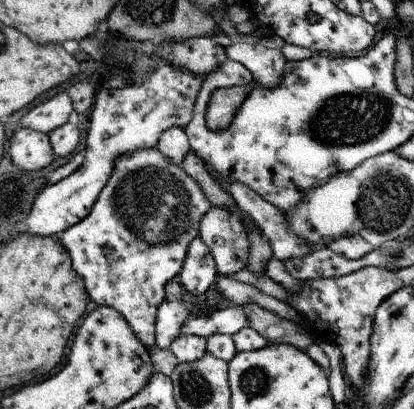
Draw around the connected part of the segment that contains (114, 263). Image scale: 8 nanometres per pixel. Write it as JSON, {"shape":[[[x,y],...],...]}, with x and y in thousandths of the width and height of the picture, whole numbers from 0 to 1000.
{"shape":[[[382,362],[329,367],[319,381],[280,386],[278,416],[208,533],[138,582],[171,623],[174,655],[203,685],[229,748],[290,760],[314,790],[329,826],[362,851],[374,844],[374,792],[396,738],[396,699],[435,670],[459,592],[481,577],[483,543],[514,499],[469,435],[437,406],[420,406]]]}

